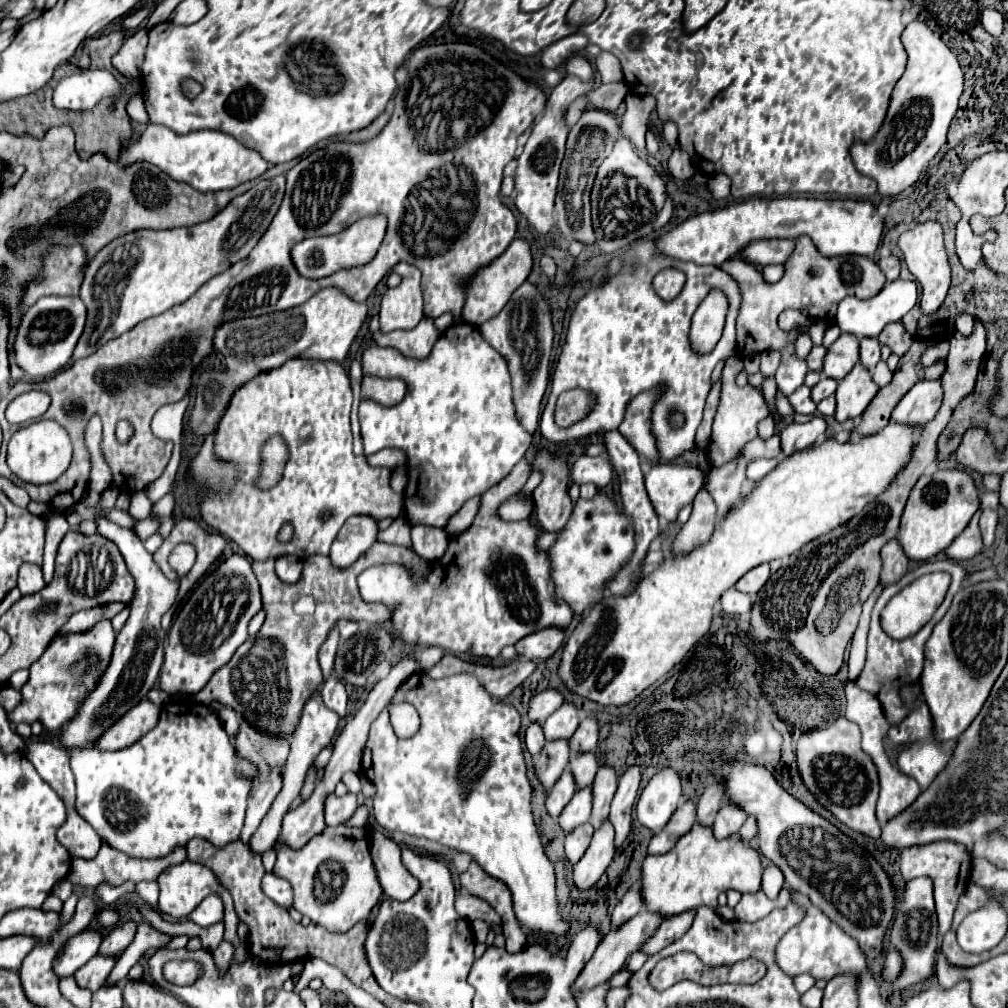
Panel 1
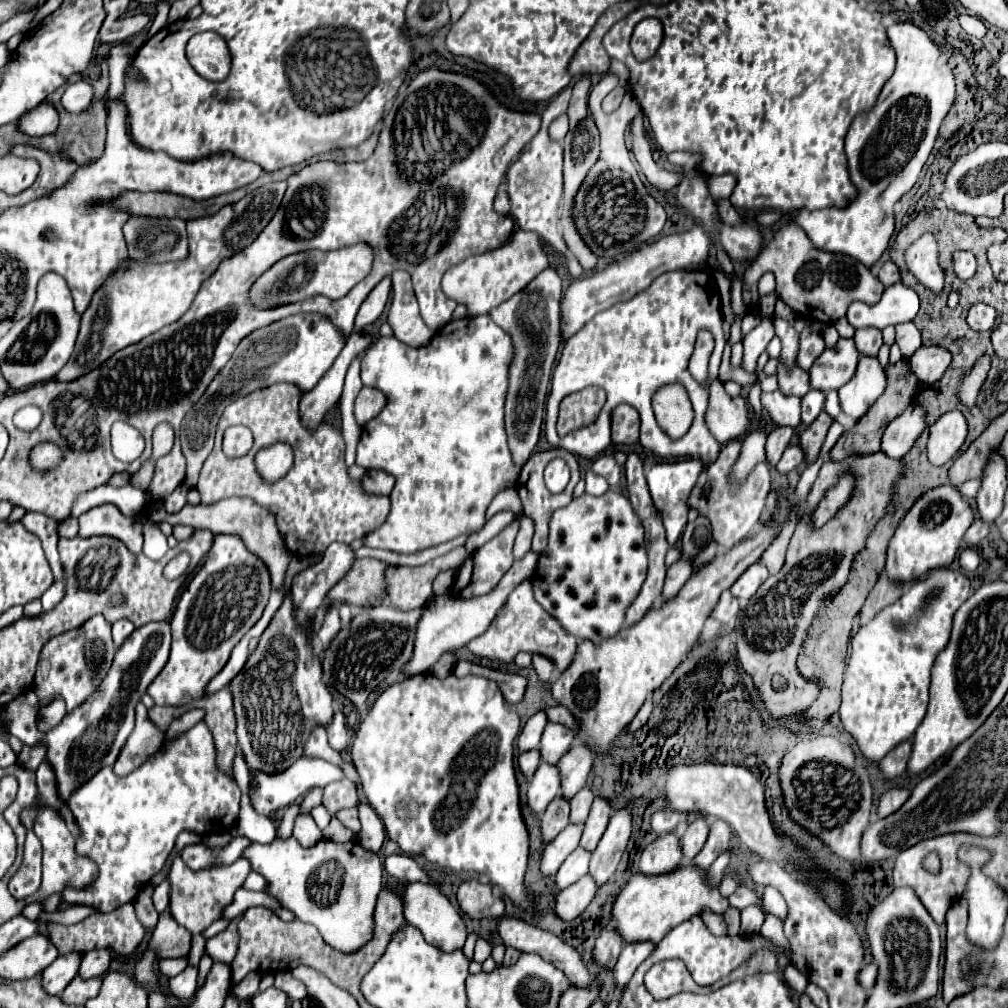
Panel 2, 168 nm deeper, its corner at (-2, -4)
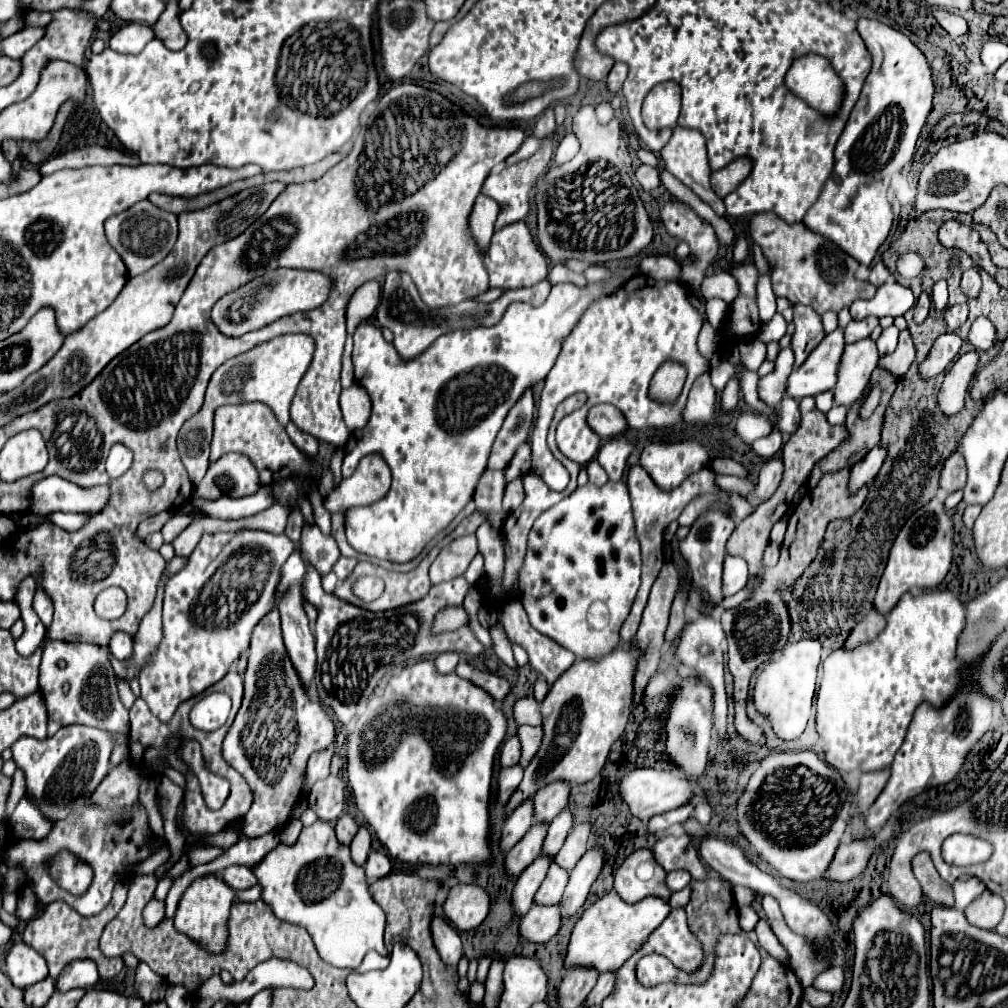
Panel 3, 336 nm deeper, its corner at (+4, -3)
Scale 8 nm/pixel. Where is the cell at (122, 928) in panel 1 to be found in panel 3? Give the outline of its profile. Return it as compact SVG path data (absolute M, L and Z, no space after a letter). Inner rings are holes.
M75 959L57 977L59 991L69 991L75 987L93 987L97 981L99 973L93 959Z

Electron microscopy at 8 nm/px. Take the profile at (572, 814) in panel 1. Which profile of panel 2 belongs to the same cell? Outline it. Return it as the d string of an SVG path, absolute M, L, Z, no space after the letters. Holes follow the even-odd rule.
M569 824L553 842L549 842L543 850L541 858L541 874L543 878L553 878L563 864L563 860L577 848L583 832L583 824Z

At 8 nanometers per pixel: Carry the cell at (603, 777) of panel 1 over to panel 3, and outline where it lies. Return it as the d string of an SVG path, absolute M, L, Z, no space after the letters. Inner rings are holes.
M585 821L585 823L575 825L569 837L565 839L565 845L561 847L561 851L555 855L555 863L565 869L573 869L577 861L583 857L583 853L587 851L589 835L591 835L591 823Z

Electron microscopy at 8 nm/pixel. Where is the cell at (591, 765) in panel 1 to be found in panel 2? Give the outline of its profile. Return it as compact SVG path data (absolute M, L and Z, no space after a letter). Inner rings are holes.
M583 788L581 792L575 794L575 798L569 802L571 804L571 816L569 816L569 824L583 824L587 820L591 802L593 802L593 792L589 788Z

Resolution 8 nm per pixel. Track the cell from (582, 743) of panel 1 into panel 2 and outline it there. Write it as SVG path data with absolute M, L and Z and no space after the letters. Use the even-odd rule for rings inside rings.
M575 744L567 754L557 762L561 774L561 796L571 800L587 782L587 776L593 766L593 752L587 746Z

